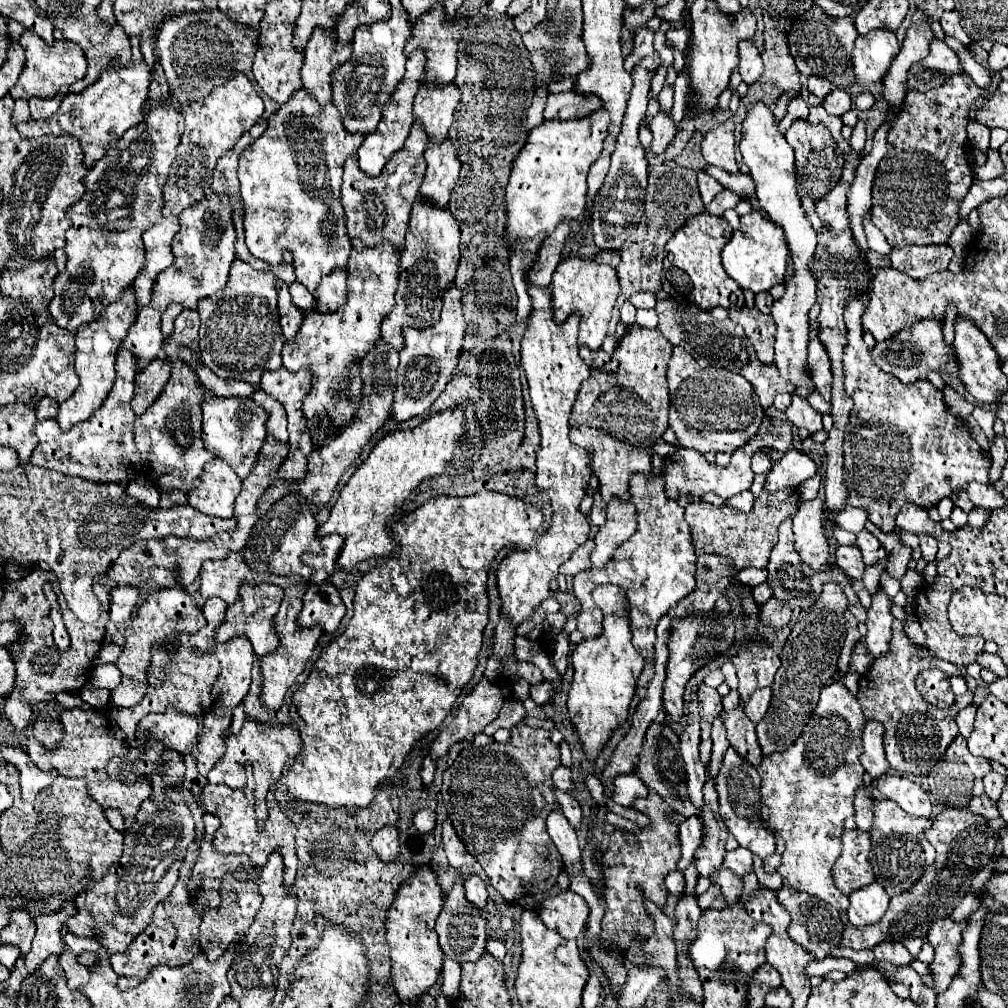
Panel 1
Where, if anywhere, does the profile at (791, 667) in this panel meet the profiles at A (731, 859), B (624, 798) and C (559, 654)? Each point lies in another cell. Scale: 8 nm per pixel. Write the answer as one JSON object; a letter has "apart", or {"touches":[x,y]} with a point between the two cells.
{"A":"apart","B":"apart","C":"apart"}

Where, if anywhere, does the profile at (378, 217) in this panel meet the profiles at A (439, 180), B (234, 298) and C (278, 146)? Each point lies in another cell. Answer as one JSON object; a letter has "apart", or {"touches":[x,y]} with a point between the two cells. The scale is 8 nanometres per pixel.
{"A":{"touches":[425,168]},"B":"apart","C":{"touches":[340,196]}}

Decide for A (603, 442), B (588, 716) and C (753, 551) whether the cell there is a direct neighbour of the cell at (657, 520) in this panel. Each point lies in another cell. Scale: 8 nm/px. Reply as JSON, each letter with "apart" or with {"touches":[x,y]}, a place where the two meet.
{"A":{"touches":[632,475]},"B":{"touches":[637,649]},"C":{"touches":[690,532]}}

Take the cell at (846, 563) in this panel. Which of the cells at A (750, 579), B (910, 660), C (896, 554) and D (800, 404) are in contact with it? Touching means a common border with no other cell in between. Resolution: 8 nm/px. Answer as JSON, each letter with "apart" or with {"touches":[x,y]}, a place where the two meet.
{"A":"apart","B":"apart","C":"apart","D":"apart"}

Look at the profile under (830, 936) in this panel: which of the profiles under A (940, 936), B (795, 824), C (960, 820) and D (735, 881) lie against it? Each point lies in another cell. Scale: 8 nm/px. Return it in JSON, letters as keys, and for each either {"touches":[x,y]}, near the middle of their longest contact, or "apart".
{"A":"apart","B":{"touches":[815,897]},"C":{"touches":[841,935]},"D":"apart"}

